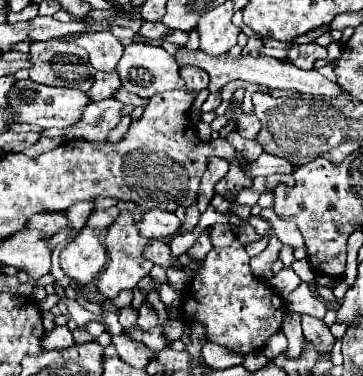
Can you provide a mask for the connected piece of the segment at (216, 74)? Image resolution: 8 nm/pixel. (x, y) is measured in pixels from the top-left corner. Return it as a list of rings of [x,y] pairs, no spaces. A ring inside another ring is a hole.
[[[178,50],[174,54],[176,62],[180,66],[186,66],[186,64],[194,64],[202,70],[206,70],[210,74],[210,80],[212,80],[212,92],[218,92],[224,84],[232,82],[232,80],[246,80],[246,82],[252,82],[252,84],[260,84],[260,86],[266,86],[266,88],[280,88],[280,90],[298,90],[298,92],[304,92],[304,94],[314,94],[314,96],[336,96],[340,94],[340,86],[336,86],[334,82],[330,82],[328,78],[324,78],[322,74],[318,74],[316,70],[302,70],[302,68],[296,68],[294,64],[284,64],[276,58],[268,58],[268,56],[210,56],[202,50],[198,52],[184,52],[184,50]]]

